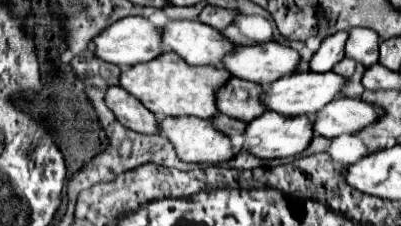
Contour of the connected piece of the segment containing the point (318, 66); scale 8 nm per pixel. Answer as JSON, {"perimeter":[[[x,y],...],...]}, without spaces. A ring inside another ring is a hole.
{"perimeter":[[[347,30],[331,34],[329,38],[325,38],[321,48],[315,52],[315,56],[311,60],[311,70],[313,72],[327,72],[339,60],[343,60],[345,58],[345,42],[347,42],[347,38],[349,38]]]}

